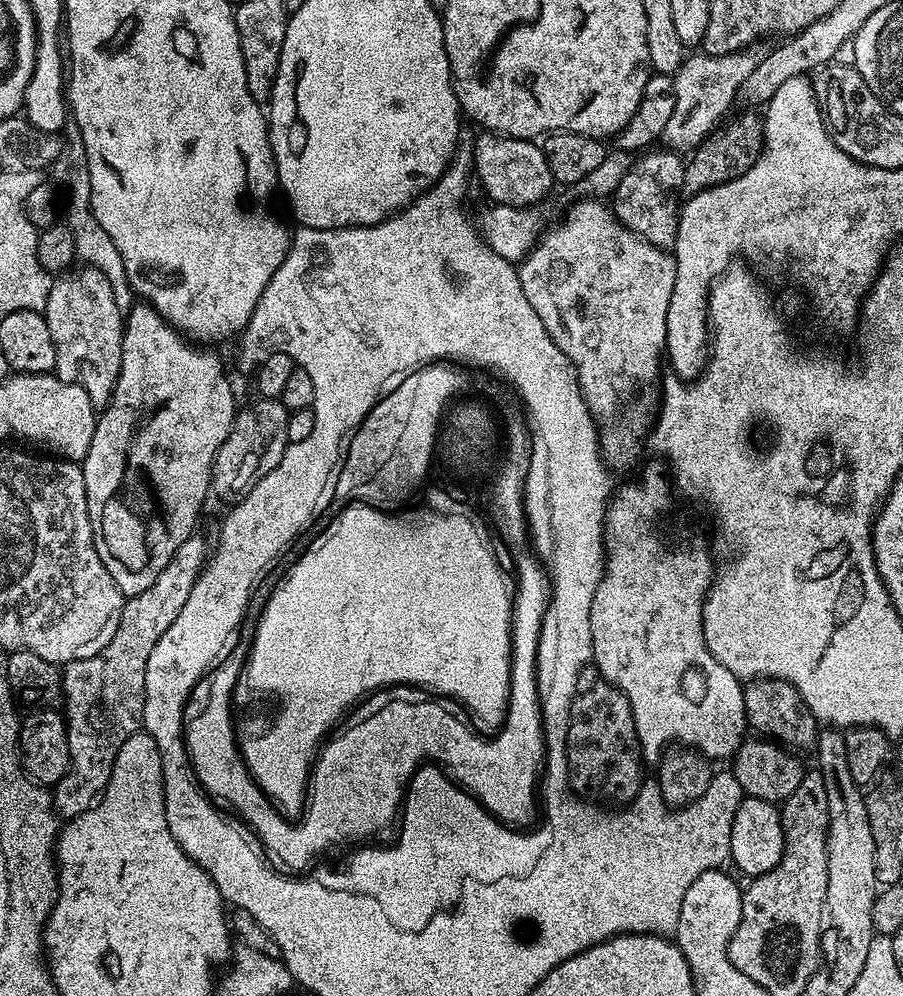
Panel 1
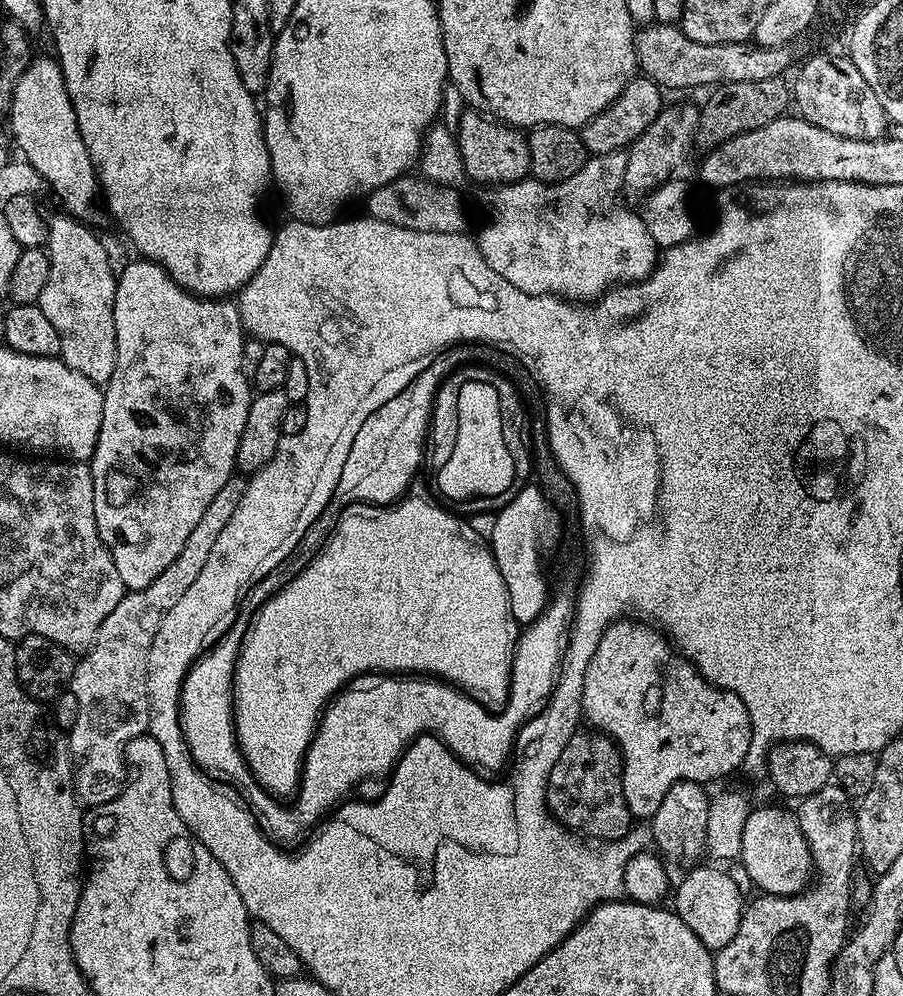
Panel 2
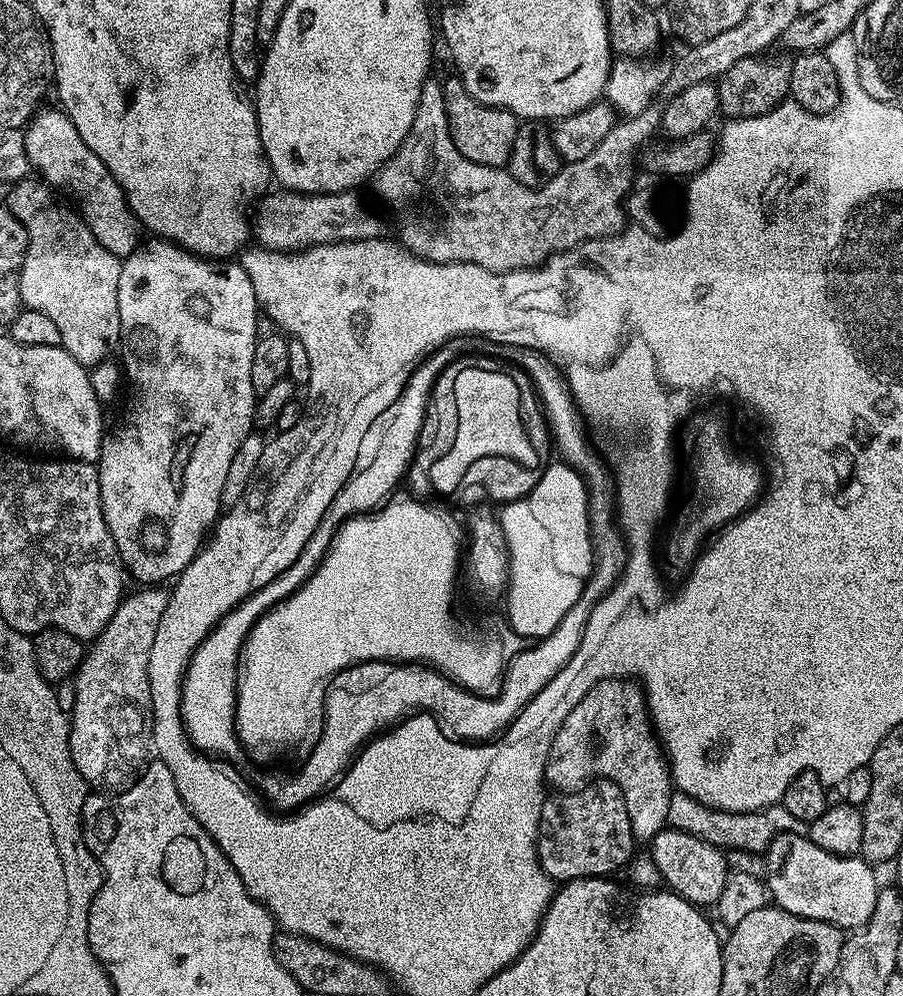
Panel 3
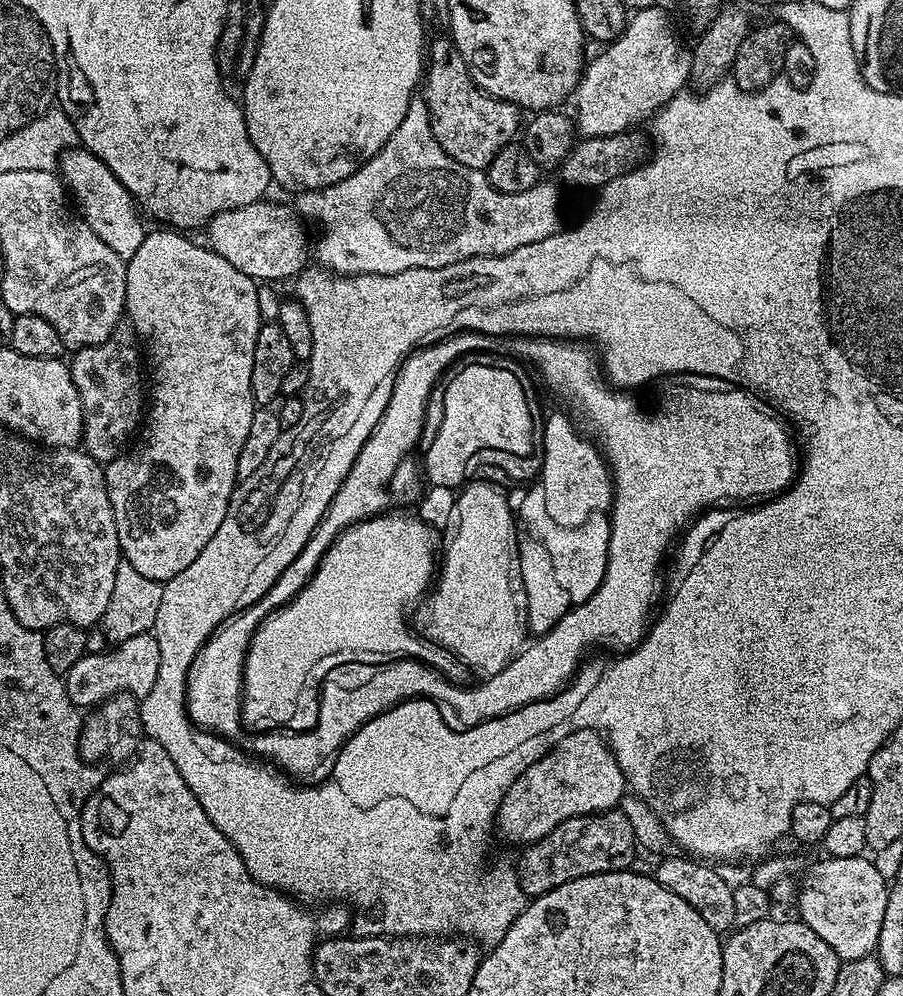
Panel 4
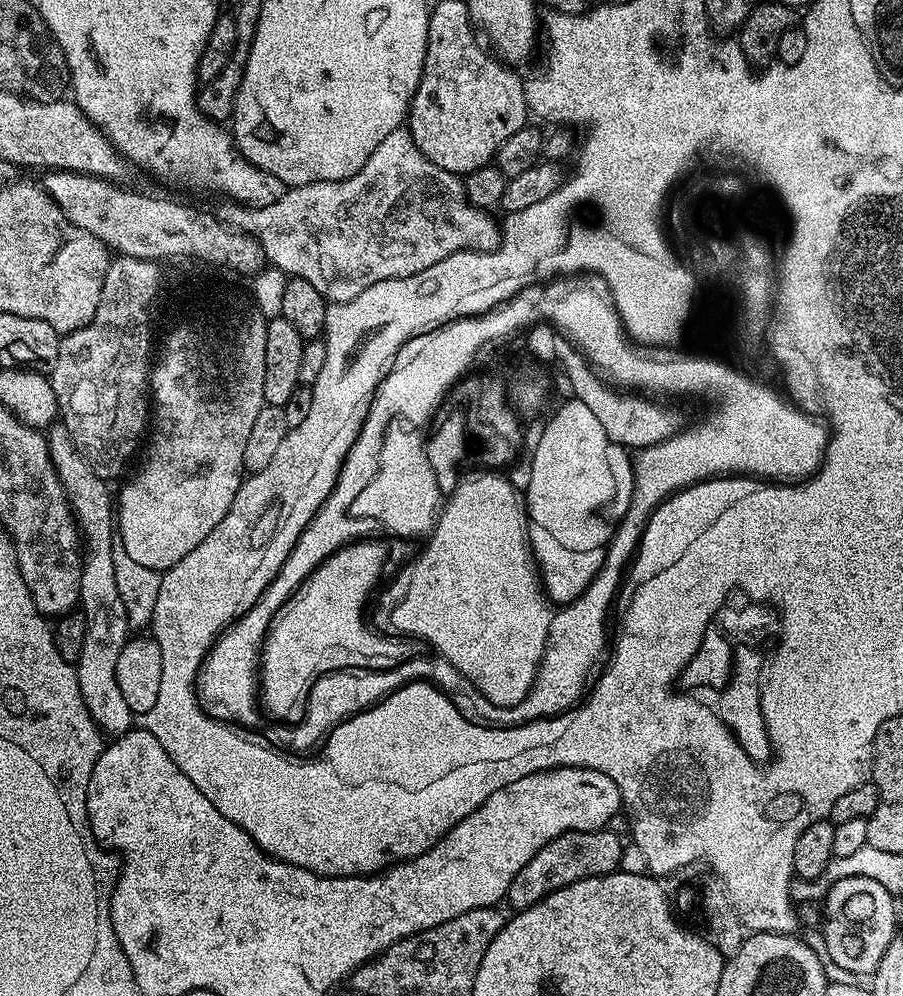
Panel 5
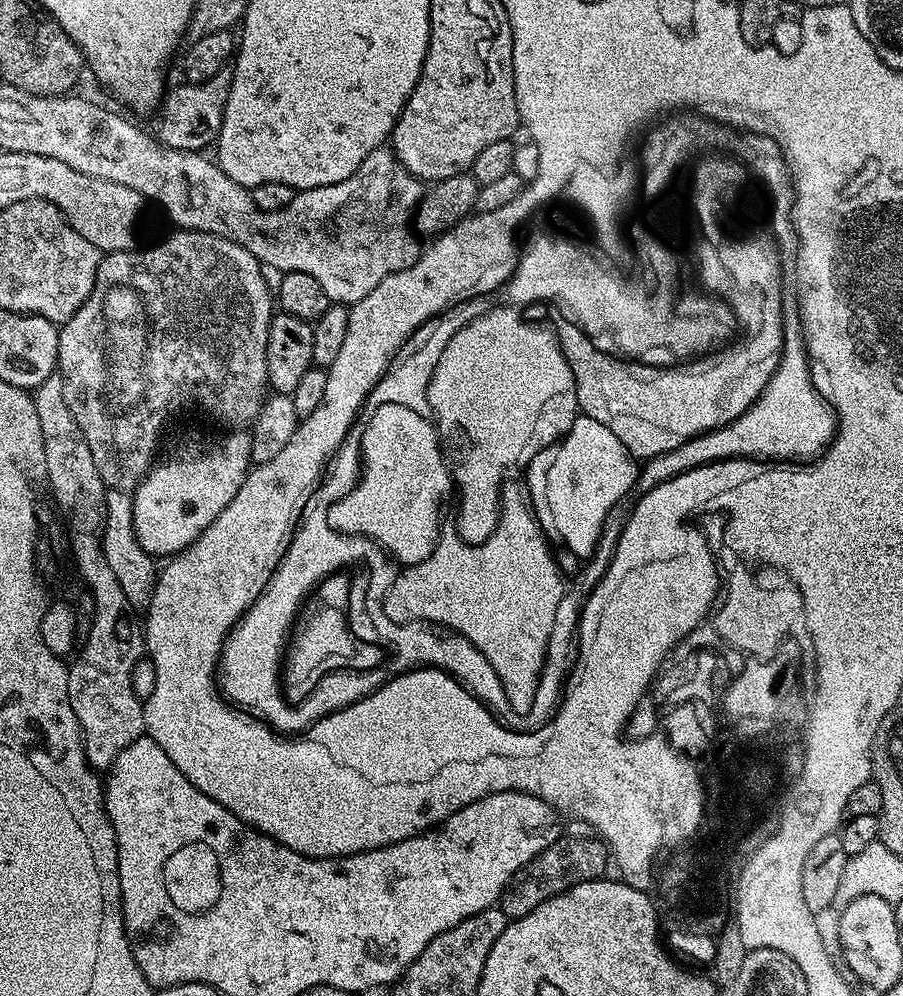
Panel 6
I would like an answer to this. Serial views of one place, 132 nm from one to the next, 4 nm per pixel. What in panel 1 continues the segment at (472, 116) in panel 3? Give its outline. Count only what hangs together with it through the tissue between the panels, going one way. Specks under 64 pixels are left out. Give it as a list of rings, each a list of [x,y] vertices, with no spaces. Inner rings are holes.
[[[487,130],[481,131],[476,136],[474,146],[474,162],[476,170],[475,179],[480,179],[482,187],[488,191],[488,200],[494,204],[509,204],[515,208],[530,208],[541,203],[540,200],[551,188],[554,188],[554,181],[550,174],[550,166],[546,166],[546,154],[539,143],[532,140],[519,140],[516,136],[501,136]]]

